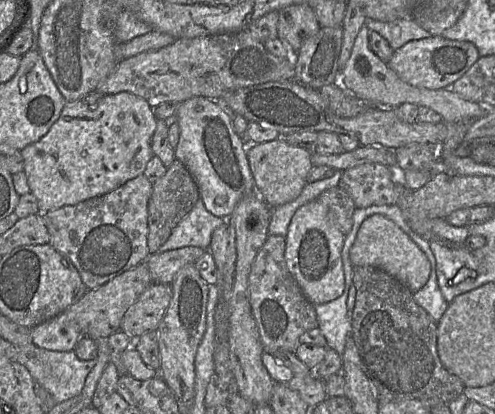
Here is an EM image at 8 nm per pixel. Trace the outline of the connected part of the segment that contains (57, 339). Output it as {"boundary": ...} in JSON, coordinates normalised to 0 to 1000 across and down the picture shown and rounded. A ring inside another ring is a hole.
{"boundary":[[[125,756],[63,792],[67,831],[105,848],[145,848],[166,812],[160,790]]]}

